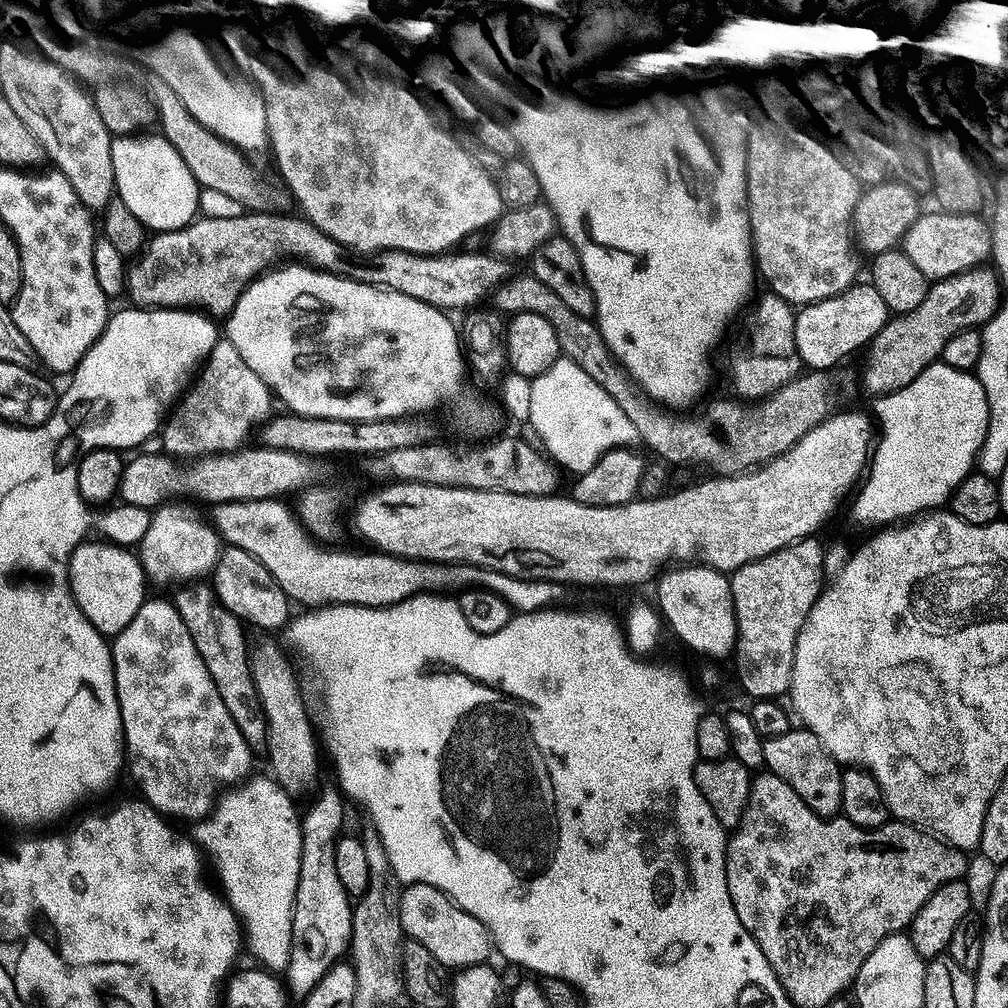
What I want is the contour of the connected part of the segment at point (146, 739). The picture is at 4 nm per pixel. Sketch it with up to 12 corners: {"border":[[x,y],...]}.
{"border":[[171,601],[112,644],[128,772],[209,819],[256,760]]}

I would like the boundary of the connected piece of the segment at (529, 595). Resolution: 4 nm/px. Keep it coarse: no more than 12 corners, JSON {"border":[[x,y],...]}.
{"border":[[279,500],[214,527],[310,610],[485,590],[543,612],[565,587],[468,564],[324,550]]}

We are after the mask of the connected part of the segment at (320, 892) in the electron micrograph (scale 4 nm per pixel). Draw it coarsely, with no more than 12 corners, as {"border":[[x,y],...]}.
{"border":[[345,797],[302,816],[286,987],[312,993],[349,955],[354,904],[336,869]]}

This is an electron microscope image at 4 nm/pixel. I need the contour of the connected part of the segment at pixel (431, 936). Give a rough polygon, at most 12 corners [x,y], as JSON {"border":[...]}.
{"border":[[432,886],[401,894],[405,937],[445,969],[488,964],[492,935]]}

